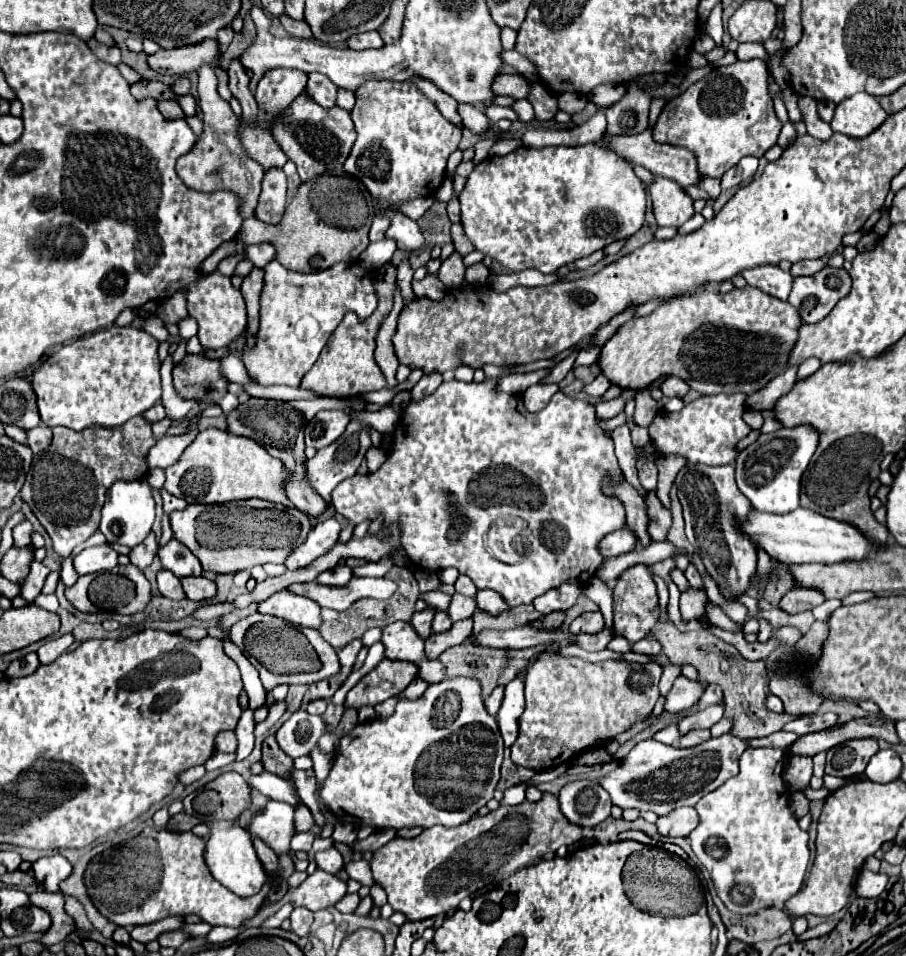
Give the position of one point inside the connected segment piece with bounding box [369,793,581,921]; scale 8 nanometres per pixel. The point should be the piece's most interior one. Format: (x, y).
(430, 875)

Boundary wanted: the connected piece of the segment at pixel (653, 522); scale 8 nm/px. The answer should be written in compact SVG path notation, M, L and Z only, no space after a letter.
M647 491L645 501L647 501L647 517L649 517L647 533L653 541L665 541L665 533L671 527L671 513L661 505L655 491Z

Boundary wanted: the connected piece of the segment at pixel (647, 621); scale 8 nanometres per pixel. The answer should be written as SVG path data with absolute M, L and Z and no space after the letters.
M633 565L627 571L623 571L615 583L613 591L613 629L617 635L625 637L629 643L635 643L639 639L649 637L655 623L659 621L659 597L655 589L653 575L647 565Z

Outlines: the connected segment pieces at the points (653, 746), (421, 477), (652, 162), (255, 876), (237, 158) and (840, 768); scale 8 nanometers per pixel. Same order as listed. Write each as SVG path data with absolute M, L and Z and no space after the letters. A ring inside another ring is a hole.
M731 733L711 737L691 749L679 749L647 739L637 743L635 749L631 749L631 753L619 763L615 777L601 777L599 785L607 789L613 805L621 809L653 811L661 817L685 805L695 807L705 793L715 791L729 777L735 777L739 773L739 757L745 749L747 743Z
M457 379L445 381L439 385L439 389L425 397L419 403L409 403L407 407L407 415L403 413L403 419L399 421L393 441L395 441L395 449L393 453L387 457L387 461L381 465L381 469L373 475L355 475L349 477L347 481L341 481L335 489L333 489L333 505L335 511L341 513L343 517L349 519L351 525L359 525L365 519L375 519L377 513L381 511L385 515L385 525L399 521L401 523L401 543L405 553L409 553L409 559L425 571L439 571L445 567L455 567L459 569L461 575L467 575L477 589L493 589L497 593L501 593L507 601L509 607L517 607L517 605L527 605L533 603L535 597L541 597L543 593L547 593L547 589L555 589L561 583L579 583L585 585L587 579L591 579L595 575L595 571L601 567L601 563L595 563L595 545L599 545L599 541L617 529L625 527L625 507L623 503L619 503L619 499L615 497L605 497L601 491L601 483L603 481L621 481L623 473L619 469L617 457L613 455L613 439L609 433L605 433L595 417L595 405L585 401L585 399L577 399L577 397L567 397L563 391L557 391L549 405L539 411L539 413L529 413L521 401L519 395L509 395L509 393L497 393L495 391L495 381L497 379L487 379L483 383L463 383ZM507 515L515 515L521 517L527 525L529 525L529 545L527 549L521 553L521 561L507 565L499 559L495 559L489 549L487 549L487 531L491 527L491 523L499 517L507 517Z
M658 97L652 100L649 110L649 129L645 129L643 133L639 135L617 135L617 137L609 137L609 147L619 153L623 159L631 161L631 163L639 163L643 165L645 169L649 169L653 175L661 175L661 177L667 177L667 179L673 179L677 181L681 187L689 187L689 185L697 185L699 179L701 179L701 173L697 169L697 161L695 161L695 155L689 151L689 149L683 149L683 147L673 147L673 145L661 145L661 143L655 143L652 138L652 129L665 106L666 100L662 97Z
M215 821L211 825L211 835L207 837L207 849L205 859L211 869L211 875L229 891L233 891L239 897L251 897L259 893L261 885L267 881L267 873L263 869L263 863L259 861L253 839L247 829L241 825L233 825L231 821Z
M201 65L197 75L199 75L197 103L205 115L205 119L203 119L205 129L203 129L199 141L195 143L195 147L177 161L177 173L187 187L197 189L197 191L207 191L207 193L217 191L217 189L235 191L243 199L241 215L243 215L243 219L247 219L255 213L255 207L257 207L257 199L261 193L263 169L259 163L251 161L245 155L245 149L239 139L239 119L231 111L229 103L223 101L217 93L217 75L211 71L209 65Z
M853 739L827 751L827 775L855 777L861 775L869 759L879 751L875 739Z

